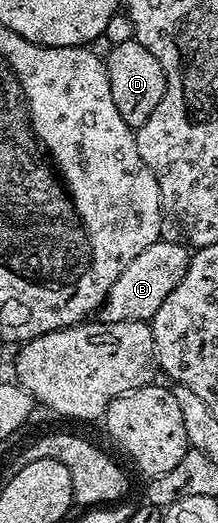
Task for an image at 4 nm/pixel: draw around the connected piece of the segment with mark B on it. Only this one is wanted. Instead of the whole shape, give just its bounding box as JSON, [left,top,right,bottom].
[101,241,192,323]

